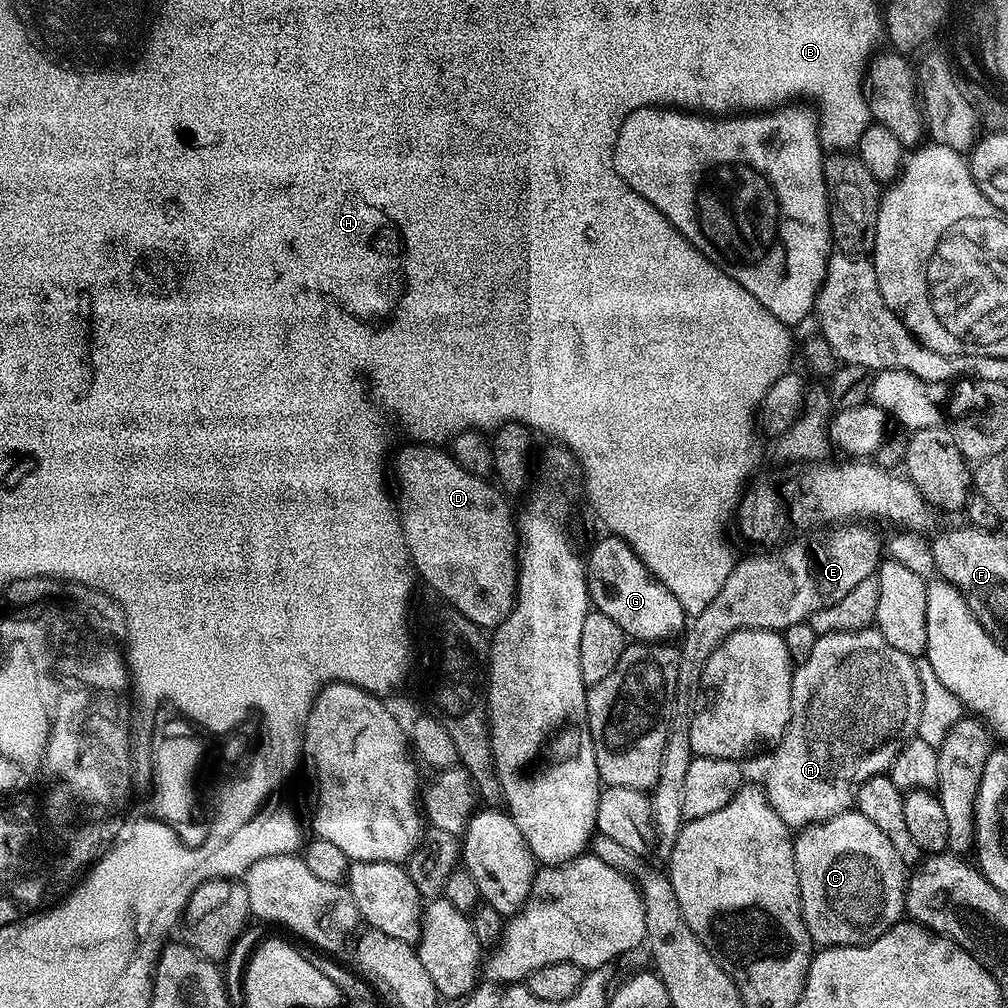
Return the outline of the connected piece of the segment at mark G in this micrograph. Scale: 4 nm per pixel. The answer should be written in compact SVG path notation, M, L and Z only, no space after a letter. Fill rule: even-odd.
M649 569L646 570L586 570L587 576L596 576L596 580L588 580L588 595L590 597L591 603L594 605L601 617L610 622L616 622L617 626L621 628L624 632L625 637L631 638L636 642L668 642L673 638L671 636L679 637L681 633L685 631L686 628L686 617L682 606L678 602L678 598L674 598L674 594L670 594L670 590L666 590L666 586L661 588L656 588L656 579L652 577L652 572Z

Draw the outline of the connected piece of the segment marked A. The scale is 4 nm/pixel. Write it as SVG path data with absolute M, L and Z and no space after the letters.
M863 628L861 632L835 632L829 636L817 636L814 642L814 651L810 659L801 664L795 665L792 674L792 689L790 690L790 722L784 731L784 739L775 745L776 757L768 768L768 777L762 780L764 793L768 796L768 802L772 809L786 822L789 829L803 830L809 824L819 824L821 820L829 820L838 814L849 811L856 803L856 791L866 778L883 776L891 768L898 750L907 740L913 739L918 730L918 714L922 714L922 682L918 678L916 661L911 656L902 654L902 650L894 650L886 638L878 630Z

